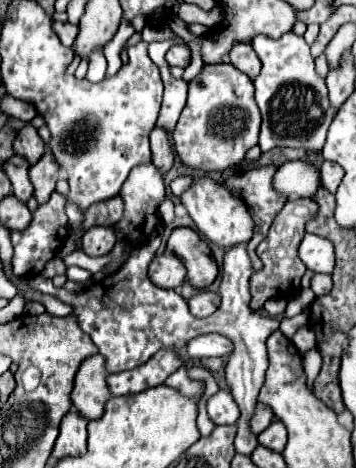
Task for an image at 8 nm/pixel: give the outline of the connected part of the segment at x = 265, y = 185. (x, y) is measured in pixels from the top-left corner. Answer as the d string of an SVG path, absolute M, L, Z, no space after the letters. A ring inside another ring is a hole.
M257 166L245 172L233 174L225 180L225 186L233 192L241 192L243 200L249 208L249 214L255 222L255 234L247 244L247 252L254 270L261 269L261 260L257 258L257 244L265 240L267 230L275 218L275 214L283 208L287 198L273 190L273 172L275 166Z

